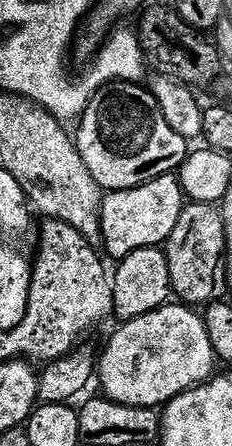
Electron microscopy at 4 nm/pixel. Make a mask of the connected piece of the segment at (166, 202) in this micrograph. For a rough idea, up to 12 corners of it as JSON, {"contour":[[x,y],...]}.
{"contour":[[176,173],[101,200],[113,260],[165,244],[187,199]]}

